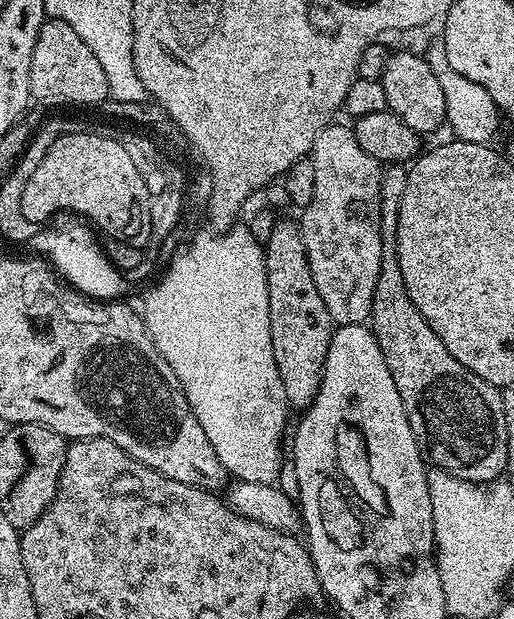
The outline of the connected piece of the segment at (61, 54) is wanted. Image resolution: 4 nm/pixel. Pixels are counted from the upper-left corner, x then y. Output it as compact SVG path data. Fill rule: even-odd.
M46 19L39 30L39 38L35 38L35 54L31 54L31 74L29 75L29 94L34 101L41 104L101 104L109 100L107 90L107 74L103 74L103 66L99 66L99 58L91 54L91 46L67 26L62 20Z

